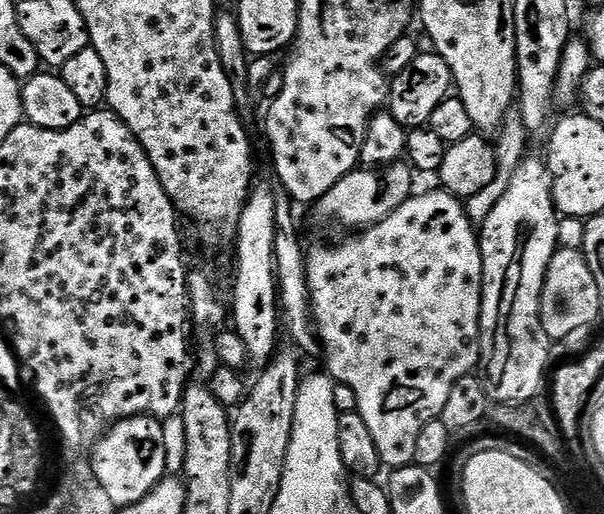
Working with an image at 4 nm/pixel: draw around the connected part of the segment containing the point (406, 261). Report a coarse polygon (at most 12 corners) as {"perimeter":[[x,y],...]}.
{"perimeter":[[465,202],[306,253],[323,368],[381,466],[480,363]]}

